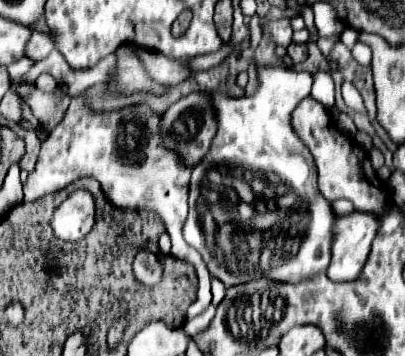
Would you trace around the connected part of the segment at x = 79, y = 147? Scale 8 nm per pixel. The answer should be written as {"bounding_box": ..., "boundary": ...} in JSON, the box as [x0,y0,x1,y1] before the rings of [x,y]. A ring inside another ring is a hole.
{"bounding_box":[23,96,212,318],"boundary":[[[72,96],[72,102],[62,118],[62,122],[48,134],[42,142],[42,150],[36,168],[30,172],[23,184],[25,202],[32,202],[66,188],[78,178],[92,176],[102,184],[102,190],[112,206],[122,210],[154,210],[172,238],[172,256],[186,260],[196,266],[200,280],[198,296],[188,308],[188,318],[198,316],[212,300],[210,294],[210,272],[202,256],[190,248],[182,238],[182,226],[188,214],[188,192],[192,166],[182,166],[172,150],[162,146],[162,136],[158,130],[160,112],[152,110],[146,102],[124,106],[120,110],[94,112],[88,106],[88,96]]]}

